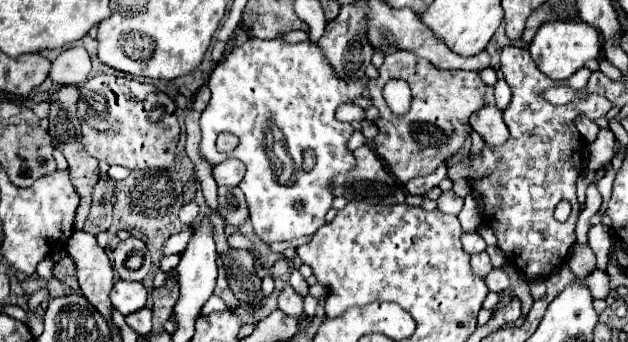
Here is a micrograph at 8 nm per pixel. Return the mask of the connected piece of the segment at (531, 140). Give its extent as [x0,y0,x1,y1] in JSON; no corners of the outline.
[448,45,612,281]

